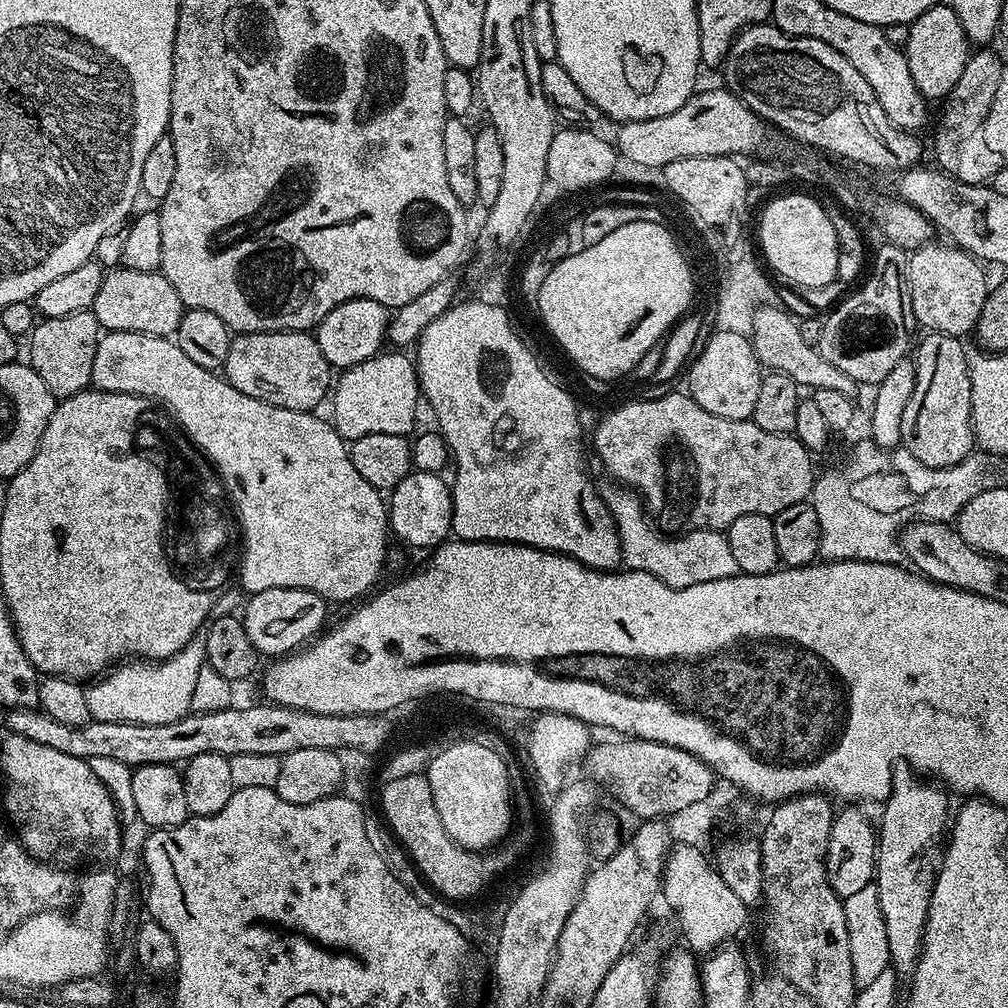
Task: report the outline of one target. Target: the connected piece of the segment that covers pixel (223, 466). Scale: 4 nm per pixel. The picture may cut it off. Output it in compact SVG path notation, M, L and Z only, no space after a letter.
M105 331L101 335L98 350L94 350L94 374L91 387L100 388L104 392L148 396L174 413L174 419L182 429L183 435L203 453L207 463L212 465L216 475L220 477L225 493L230 500L232 496L233 502L236 503L234 512L238 517L238 527L242 533L242 559L238 564L238 584L245 593L251 594L271 588L305 588L318 594L325 602L333 602L332 600L354 600L360 595L363 597L369 591L369 589L367 590L368 583L379 574L380 567L383 569L386 564L386 547L384 548L386 524L382 519L382 492L381 489L370 486L370 482L366 482L366 478L362 478L362 474L358 474L358 470L354 470L349 445L338 435L335 424L329 422L325 417L324 421L322 417L316 416L320 414L315 411L299 412L298 410L276 408L273 404L267 404L258 398L244 396L234 385L217 375L213 369L203 368L195 362L190 362L190 358L186 358L186 354L182 354L182 350L176 345L175 339L166 336L151 336L141 332Z

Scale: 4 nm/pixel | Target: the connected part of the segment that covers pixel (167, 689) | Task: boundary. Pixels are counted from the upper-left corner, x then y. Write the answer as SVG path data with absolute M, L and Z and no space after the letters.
M194 634L172 656L159 662L124 662L113 667L85 687L86 706L90 706L92 719L102 722L174 722L192 712L190 697L194 694L198 672L205 664L206 642L203 635Z

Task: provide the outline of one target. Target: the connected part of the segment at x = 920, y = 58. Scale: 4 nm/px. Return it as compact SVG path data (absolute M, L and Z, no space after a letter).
M937 2L908 28L909 38L903 50L910 66L910 78L914 78L914 86L918 86L925 100L943 101L957 85L970 55L970 41L962 22L958 22L958 14L954 14L951 3Z

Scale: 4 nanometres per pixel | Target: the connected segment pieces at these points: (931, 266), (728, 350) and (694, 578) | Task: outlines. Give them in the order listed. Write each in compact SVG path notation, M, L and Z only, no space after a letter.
M929 242L911 249L908 269L904 275L906 303L910 316L928 332L941 332L947 336L967 337L975 329L978 314L990 291L985 265L962 248L951 243Z
M713 331L704 343L704 349L696 353L695 360L687 369L688 376L687 395L691 396L702 410L710 410L718 418L730 418L731 420L750 420L754 414L754 402L758 402L758 390L762 379L762 365L757 360L752 341L747 335L742 333L728 333Z
M615 482L609 483L609 485L608 489L603 489L602 495L604 504L612 515L612 521L616 524L616 533L620 539L620 559L625 569L654 574L654 578L666 582L666 586L671 588L698 586L698 582L710 582L718 578L730 578L737 575L738 569L730 554L730 542L723 531L711 528L693 528L681 531L679 534L665 534L648 519L640 497L632 489Z

